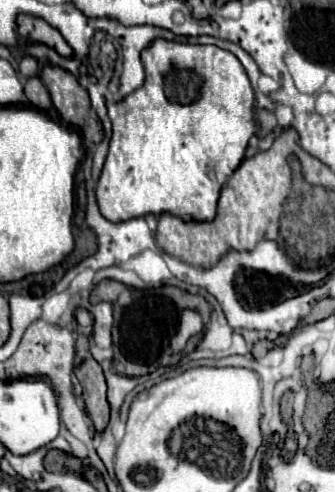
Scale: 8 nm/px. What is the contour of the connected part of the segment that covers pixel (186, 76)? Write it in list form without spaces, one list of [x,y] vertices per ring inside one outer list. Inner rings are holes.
[[[164,38],[152,40],[150,46],[142,50],[142,64],[146,68],[144,84],[116,104],[116,116],[112,118],[114,134],[96,186],[100,212],[110,222],[162,212],[176,214],[178,218],[214,218],[220,186],[224,178],[240,166],[248,140],[256,132],[252,112],[254,90],[246,70],[232,52],[218,46],[180,44]],[[182,92],[192,92],[192,100],[182,102]]]

